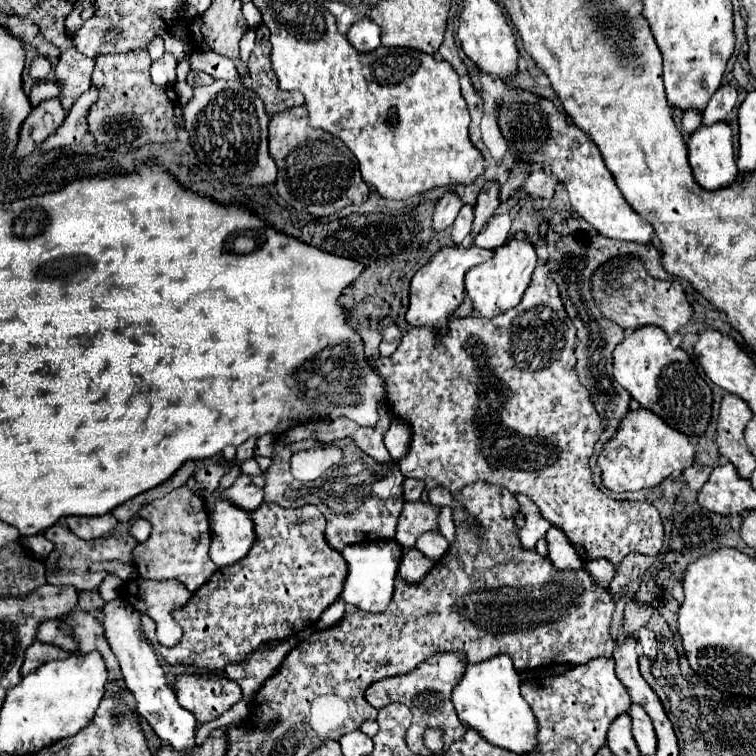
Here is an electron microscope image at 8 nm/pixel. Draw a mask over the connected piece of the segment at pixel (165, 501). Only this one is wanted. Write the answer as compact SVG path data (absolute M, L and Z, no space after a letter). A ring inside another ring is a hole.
M181 486L171 494L147 504L147 508L139 512L139 516L153 524L149 540L133 550L133 566L137 568L137 574L141 578L179 580L187 590L195 592L209 580L209 576L213 576L217 566L209 558L209 516L205 510L205 500L199 494L191 492L187 486Z

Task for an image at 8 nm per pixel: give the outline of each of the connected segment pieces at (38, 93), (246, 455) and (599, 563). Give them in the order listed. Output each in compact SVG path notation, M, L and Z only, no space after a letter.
M41 80L33 86L31 94L29 94L29 100L33 106L37 106L41 100L47 100L47 98L53 98L59 94L59 88L55 82L49 82L49 80Z
M253 438L253 440L249 440L249 442L241 444L241 446L237 446L237 462L245 462L245 460L249 460L249 458L255 456L255 454L253 454L253 444L255 444L255 440L257 440L257 438Z
M591 560L585 564L585 568L591 572L593 580L597 580L601 586L607 586L615 576L615 566L609 560Z

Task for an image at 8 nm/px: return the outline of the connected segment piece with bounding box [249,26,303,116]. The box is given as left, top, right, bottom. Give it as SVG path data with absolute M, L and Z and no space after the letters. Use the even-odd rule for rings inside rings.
M265 26L257 28L257 42L249 58L249 74L253 80L253 90L265 102L269 116L303 104L303 96L299 92L285 92L277 84L277 76L271 68L269 30Z

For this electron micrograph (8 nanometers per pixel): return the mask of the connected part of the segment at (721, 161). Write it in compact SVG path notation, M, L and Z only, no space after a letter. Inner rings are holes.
M717 122L713 126L701 126L691 136L687 148L689 148L689 164L691 164L691 170L693 170L693 178L701 188L713 192L713 190L727 188L735 182L739 170L737 170L737 164L735 164L735 152L733 152L731 126L729 124Z

